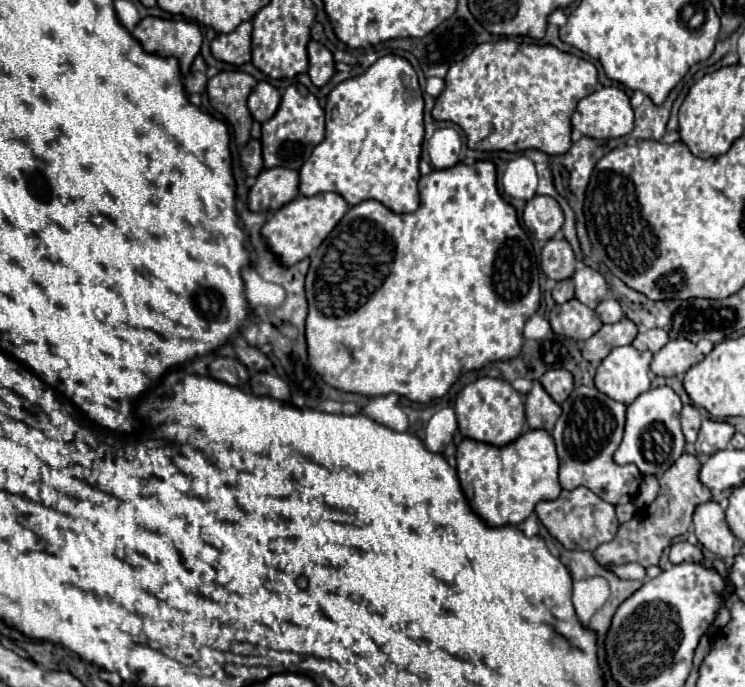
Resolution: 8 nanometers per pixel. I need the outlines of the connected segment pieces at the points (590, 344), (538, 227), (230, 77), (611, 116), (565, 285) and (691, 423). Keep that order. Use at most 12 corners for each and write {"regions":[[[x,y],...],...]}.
{"regions":[[[628,317],[602,325],[584,341],[586,361],[600,361],[614,347],[632,343],[638,327]],[[534,195],[522,219],[536,239],[560,231],[564,213],[554,197]],[[222,71],[208,81],[210,105],[238,145],[250,139],[246,99],[256,79]],[[602,87],[578,101],[572,127],[586,137],[634,129],[630,97]],[[572,279],[558,281],[552,289],[556,303],[574,297]],[[684,405],[680,423],[688,443],[698,437],[702,415],[694,405]]]}

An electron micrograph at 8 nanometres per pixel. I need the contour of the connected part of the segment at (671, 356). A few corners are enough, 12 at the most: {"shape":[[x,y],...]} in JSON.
{"shape":[[672,339],[654,353],[660,377],[684,375],[704,355],[688,339]]}

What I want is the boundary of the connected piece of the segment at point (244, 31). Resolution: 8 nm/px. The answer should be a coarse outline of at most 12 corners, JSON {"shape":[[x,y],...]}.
{"shape":[[252,23],[210,43],[216,59],[230,65],[250,61]]}

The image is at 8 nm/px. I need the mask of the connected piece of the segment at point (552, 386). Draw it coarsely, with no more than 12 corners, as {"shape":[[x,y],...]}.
{"shape":[[550,369],[540,383],[556,403],[574,389],[566,369]]}

